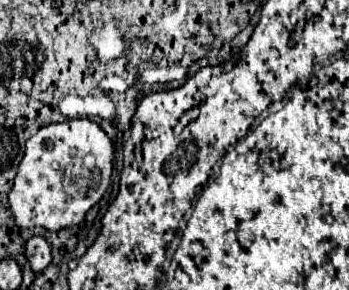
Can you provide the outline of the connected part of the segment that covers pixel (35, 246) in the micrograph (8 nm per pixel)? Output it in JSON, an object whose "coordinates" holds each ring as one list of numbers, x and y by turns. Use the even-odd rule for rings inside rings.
{"coordinates":[[33,236,27,240,27,246,25,246,25,256,31,264,31,270,35,274,39,274,49,262,51,262,51,248,49,244,45,242,43,236]]}

